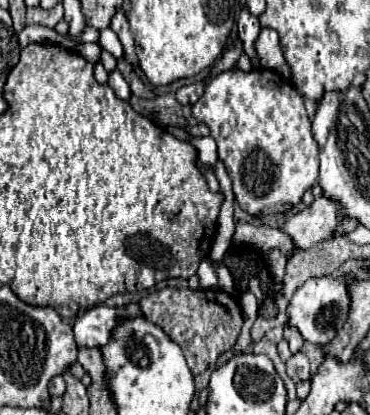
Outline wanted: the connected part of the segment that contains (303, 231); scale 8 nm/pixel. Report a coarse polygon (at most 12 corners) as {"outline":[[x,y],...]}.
{"outline":[[319,197],[281,231],[293,253],[329,239],[341,221],[337,203]]}

